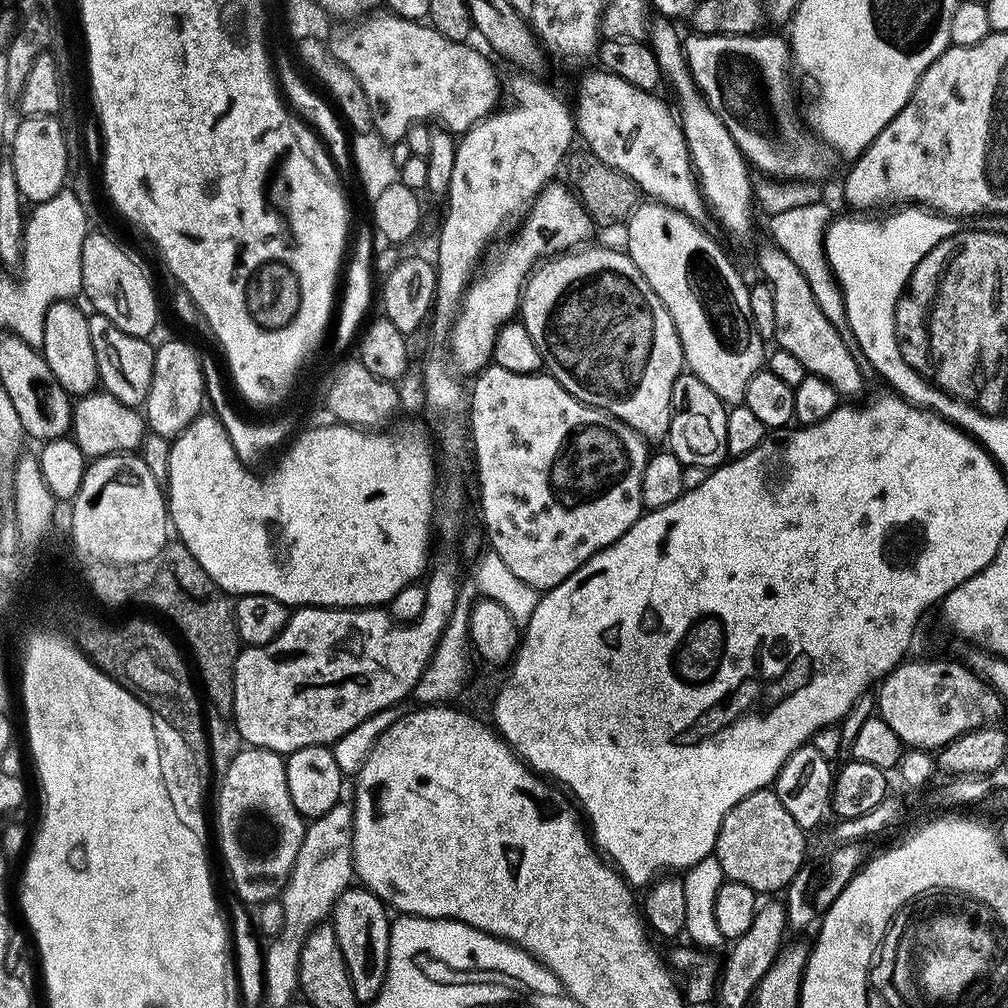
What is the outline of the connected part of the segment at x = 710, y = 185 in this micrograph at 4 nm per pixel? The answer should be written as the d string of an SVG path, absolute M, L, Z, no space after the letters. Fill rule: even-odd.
M655 15L649 23L648 44L658 60L659 70L663 79L670 82L676 96L676 112L683 130L683 136L688 146L688 157L693 168L693 173L700 186L700 193L704 196L704 203L714 215L720 219L720 224L732 236L744 236L752 228L752 208L754 210L753 177L750 166L741 154L741 150L733 135L727 130L725 123L708 104L708 100L701 94L693 80L688 68L688 60L685 58L682 36L679 36L671 19L661 15Z

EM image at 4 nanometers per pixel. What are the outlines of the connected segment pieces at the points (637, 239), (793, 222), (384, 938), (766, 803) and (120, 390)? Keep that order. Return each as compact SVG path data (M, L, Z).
M641 202L637 204L632 215L628 217L626 227L628 227L628 245L626 245L628 256L634 262L634 266L638 266L638 270L642 270L642 278L646 278L646 282L650 282L650 290L654 290L654 294L658 294L658 298L666 306L666 310L676 327L676 333L684 351L684 363L687 371L693 372L698 378L702 378L702 382L706 382L706 386L710 386L710 390L714 390L714 394L718 394L718 398L724 401L725 405L739 405L746 394L747 383L762 368L766 360L764 340L760 337L759 330L756 329L757 321L752 316L750 310L750 298L748 297L749 285L747 283L744 284L739 270L728 261L727 254L700 229L701 225L697 221L691 220L684 212L679 212L674 208L668 208L667 205L659 202Z
M821 200L771 215L768 220L771 234L769 237L776 247L783 250L786 256L794 262L794 266L802 271L818 306L822 306L826 310L833 310L832 308L842 310L845 306L844 295L825 254L825 230L832 220L832 214L825 204L826 202Z
M349 886L337 898L330 913L330 923L338 938L342 958L357 1001L370 1002L380 993L388 969L388 929L390 912L384 901L363 886Z
M771 787L758 790L742 802L738 802L728 813L718 830L716 839L716 861L722 866L725 877L734 883L748 886L757 894L787 889L805 867L805 829L790 818L786 806L778 802L778 794Z
M89 315L88 325L90 338L94 342L94 358L98 358L98 374L103 391L118 398L118 402L126 407L139 409L148 401L150 394L156 348L148 345L149 341L145 337L131 336L118 330L118 326L114 326L114 322L105 316Z

